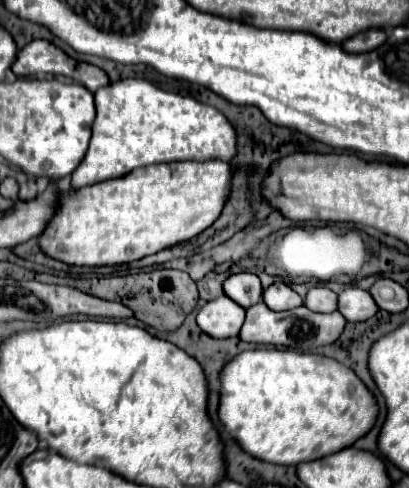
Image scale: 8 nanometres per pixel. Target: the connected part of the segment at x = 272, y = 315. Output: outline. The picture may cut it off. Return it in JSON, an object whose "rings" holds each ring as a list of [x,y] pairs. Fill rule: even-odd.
{"rings":[[[257,302],[255,306],[247,308],[247,316],[245,316],[245,322],[241,326],[239,338],[245,342],[287,346],[287,348],[293,348],[299,352],[309,352],[317,346],[325,346],[325,344],[335,342],[339,338],[339,334],[343,332],[345,322],[347,320],[339,312],[317,314],[317,312],[307,310],[305,306],[299,306],[295,310],[287,310],[287,312],[273,312],[263,302]]]}

